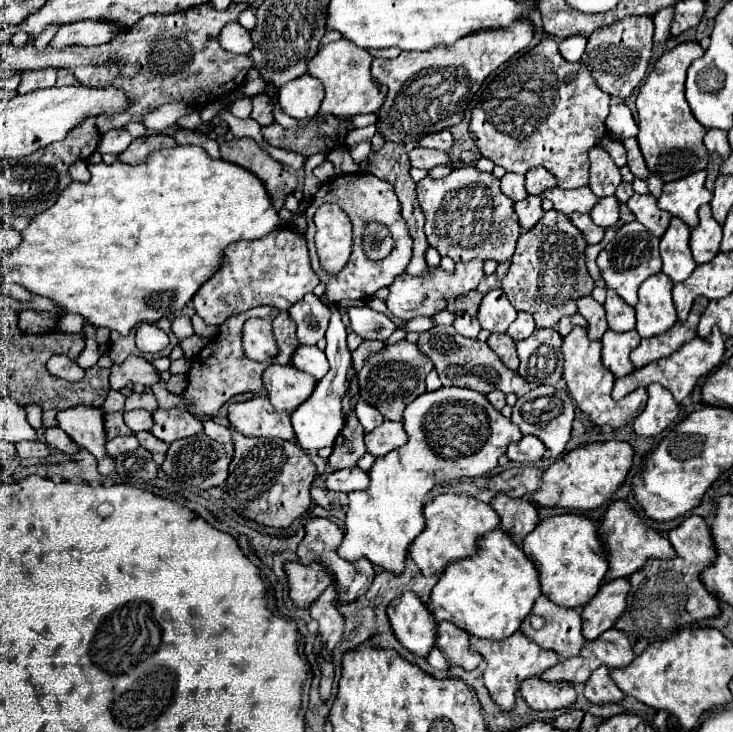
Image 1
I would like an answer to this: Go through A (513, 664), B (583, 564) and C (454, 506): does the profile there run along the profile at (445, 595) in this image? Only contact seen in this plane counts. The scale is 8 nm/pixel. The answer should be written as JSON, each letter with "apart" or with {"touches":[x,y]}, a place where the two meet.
{"A":{"touches":[494,640]},"B":{"touches":[534,565]},"C":{"touches":[472,554]}}

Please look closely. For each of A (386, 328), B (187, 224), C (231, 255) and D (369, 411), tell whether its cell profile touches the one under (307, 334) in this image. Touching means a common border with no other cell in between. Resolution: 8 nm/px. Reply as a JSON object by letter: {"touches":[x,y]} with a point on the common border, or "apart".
{"A":"apart","B":"apart","C":{"touches":[299,299]},"D":"apart"}

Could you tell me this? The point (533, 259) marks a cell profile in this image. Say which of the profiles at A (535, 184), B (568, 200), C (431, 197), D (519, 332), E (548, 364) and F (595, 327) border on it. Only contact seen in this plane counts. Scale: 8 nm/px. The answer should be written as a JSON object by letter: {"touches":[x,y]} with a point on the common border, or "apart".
{"A":"apart","B":{"touches":[560,212]},"C":{"touches":[515,246]},"D":{"touches":[530,315]},"E":{"touches":[546,327]},"F":{"touches":[579,299]}}

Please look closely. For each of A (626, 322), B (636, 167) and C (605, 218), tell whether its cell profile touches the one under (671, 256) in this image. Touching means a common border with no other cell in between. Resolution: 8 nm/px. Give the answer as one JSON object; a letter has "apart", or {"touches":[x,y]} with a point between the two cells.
{"A":"apart","B":"apart","C":"apart"}

